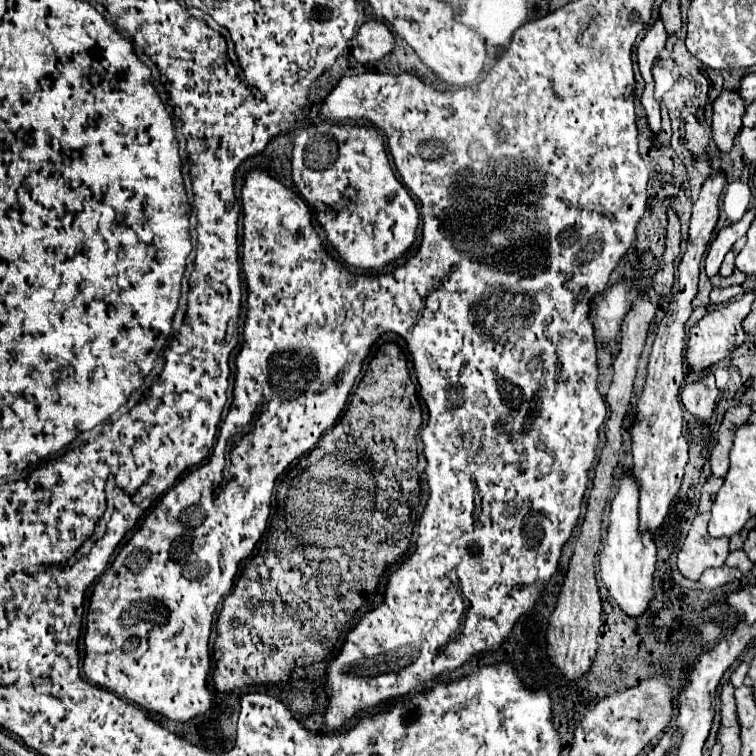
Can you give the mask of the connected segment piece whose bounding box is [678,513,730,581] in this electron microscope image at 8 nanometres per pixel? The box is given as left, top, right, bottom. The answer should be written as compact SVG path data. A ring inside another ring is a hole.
M708 513L696 515L684 547L678 553L678 569L690 581L698 581L710 567L722 567L730 553L728 539L714 539L708 535L708 519Z

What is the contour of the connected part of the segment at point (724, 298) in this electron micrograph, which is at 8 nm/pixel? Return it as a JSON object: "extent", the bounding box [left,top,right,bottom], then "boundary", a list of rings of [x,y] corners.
{"extent":[710,285,742,305],"boundary":[[[734,285],[734,287],[728,287],[728,289],[712,289],[710,301],[714,305],[722,305],[722,303],[728,303],[730,299],[738,297],[740,293],[742,293],[742,287],[740,285]]]}

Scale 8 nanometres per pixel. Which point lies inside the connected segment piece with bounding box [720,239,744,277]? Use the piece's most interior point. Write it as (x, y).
(727, 267)

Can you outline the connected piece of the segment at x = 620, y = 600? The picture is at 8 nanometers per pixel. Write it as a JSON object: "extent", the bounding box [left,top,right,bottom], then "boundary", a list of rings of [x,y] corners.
{"extent":[600,477,656,619],"boundary":[[[622,477],[618,483],[618,493],[612,501],[606,545],[600,553],[600,577],[608,587],[610,597],[620,605],[620,609],[628,617],[636,619],[648,611],[650,601],[654,599],[654,571],[656,545],[650,533],[638,531],[638,489],[634,477]]]}

